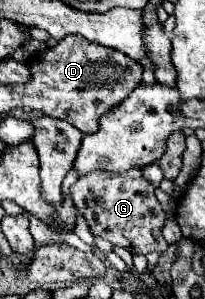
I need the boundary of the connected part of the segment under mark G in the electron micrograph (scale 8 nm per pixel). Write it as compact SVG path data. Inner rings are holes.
M135 167L135 171L127 171L123 175L93 171L91 175L81 175L69 191L75 207L85 217L93 235L99 235L133 255L147 255L151 251L165 251L169 247L161 233L167 217L155 197L155 187L145 179L143 169Z

